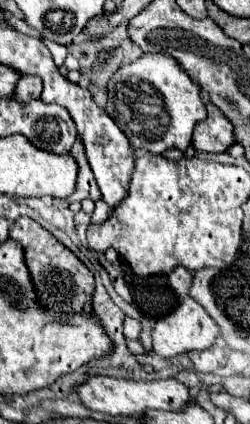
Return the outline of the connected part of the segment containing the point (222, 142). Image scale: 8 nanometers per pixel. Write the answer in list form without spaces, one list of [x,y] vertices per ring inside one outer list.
[[[206,102],[210,110],[208,118],[198,122],[192,136],[192,146],[202,152],[226,152],[234,142],[234,126],[232,122],[214,108],[212,102]]]

